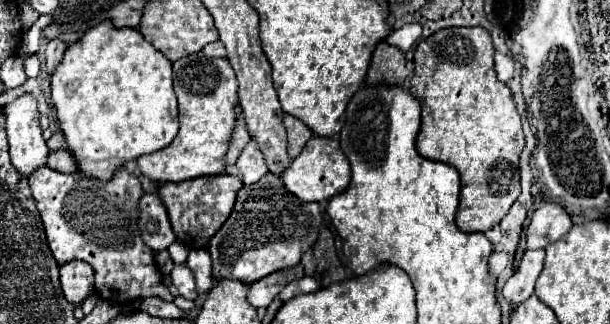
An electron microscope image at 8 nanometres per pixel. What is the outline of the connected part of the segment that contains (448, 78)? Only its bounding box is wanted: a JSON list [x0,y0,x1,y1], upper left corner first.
[411,27,525,233]

